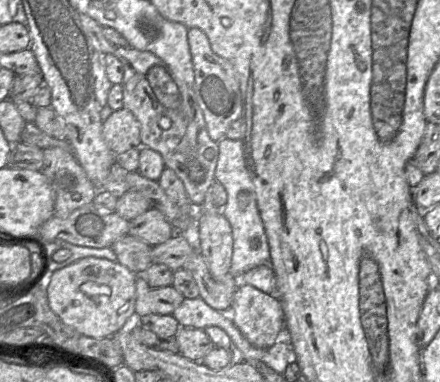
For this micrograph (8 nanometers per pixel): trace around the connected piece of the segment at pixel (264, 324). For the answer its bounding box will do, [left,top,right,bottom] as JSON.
[229,284,284,348]

